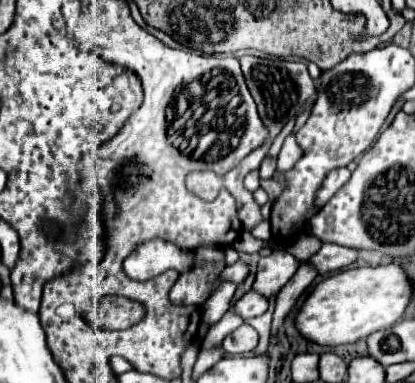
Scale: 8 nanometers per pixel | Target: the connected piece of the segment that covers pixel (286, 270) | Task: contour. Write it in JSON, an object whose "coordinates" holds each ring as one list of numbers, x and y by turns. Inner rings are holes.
{"coordinates":[[272,252,270,256,260,258,258,272,254,280,254,290,264,294,266,298,270,294,276,294,298,270,300,262,288,252]]}

